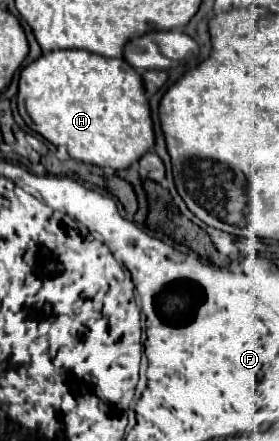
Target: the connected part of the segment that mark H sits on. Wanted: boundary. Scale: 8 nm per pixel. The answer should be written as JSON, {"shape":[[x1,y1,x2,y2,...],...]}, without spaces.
{"shape":[[82,49,44,53,22,69,18,81,18,105,22,105,20,111,30,117,28,125,36,133,46,137,56,147,64,145,68,149,68,155,82,163,90,163,96,167,112,167,114,171,120,171,128,169,154,147,152,115,148,99,144,95,142,77,134,71,134,67,130,67,124,59,118,57,100,57]]}

